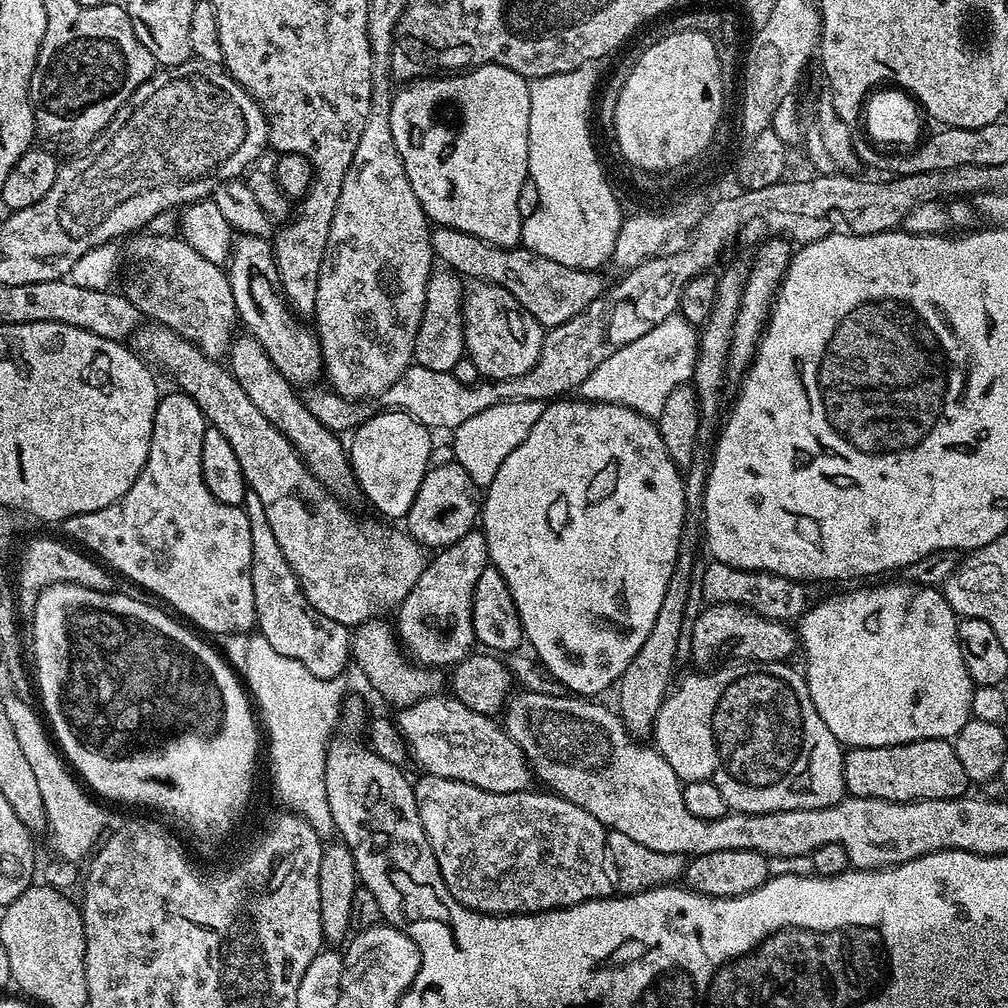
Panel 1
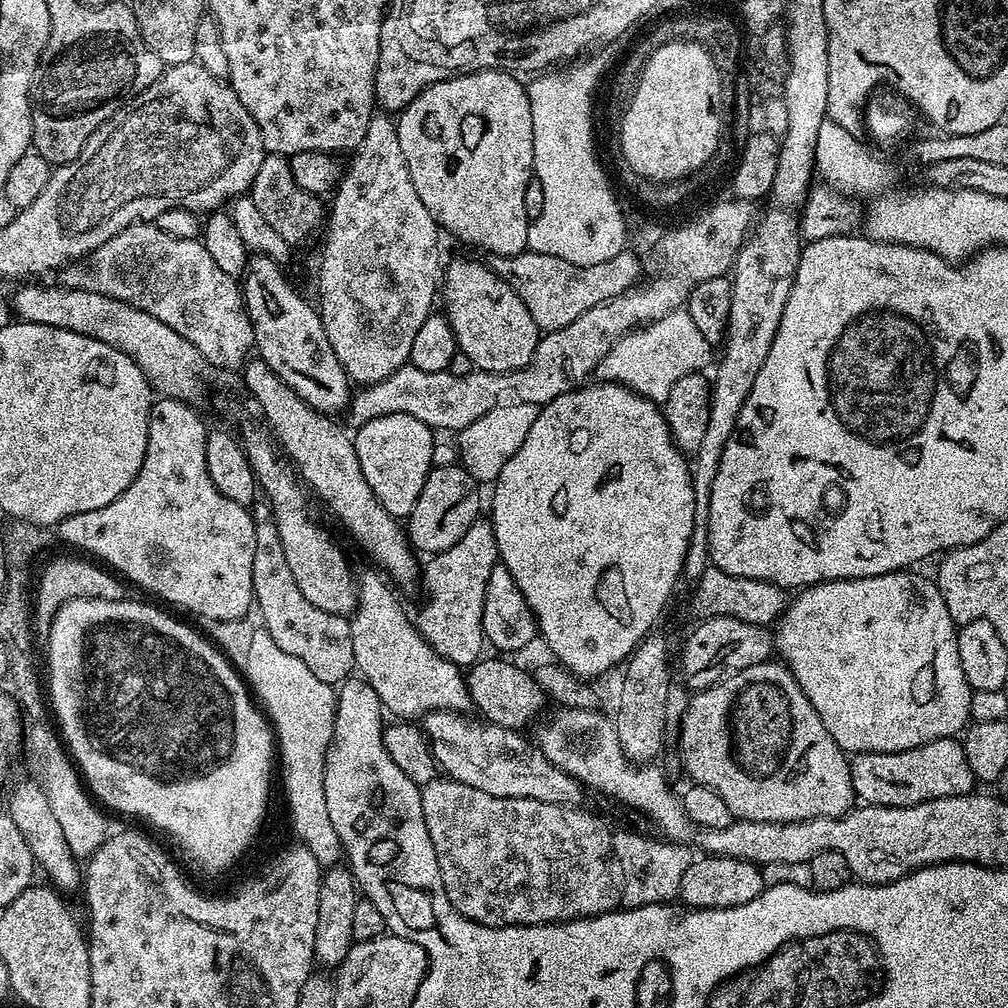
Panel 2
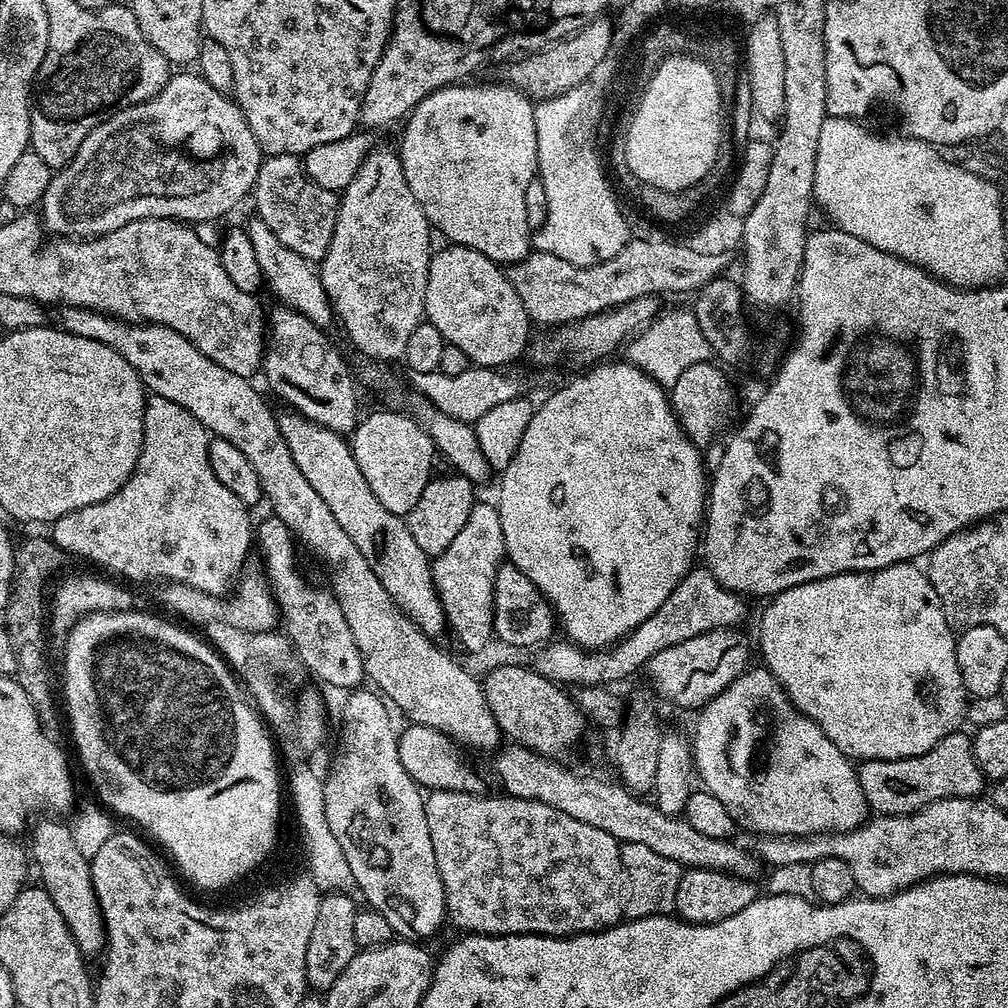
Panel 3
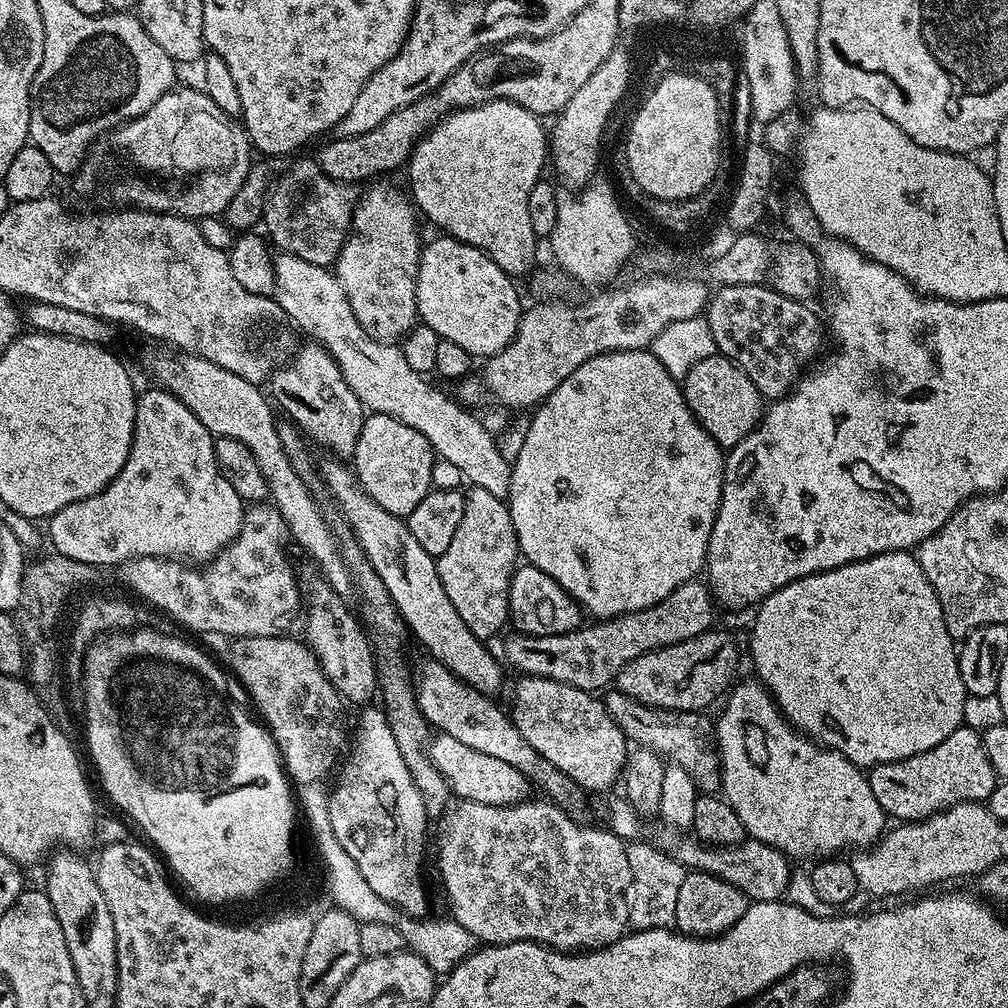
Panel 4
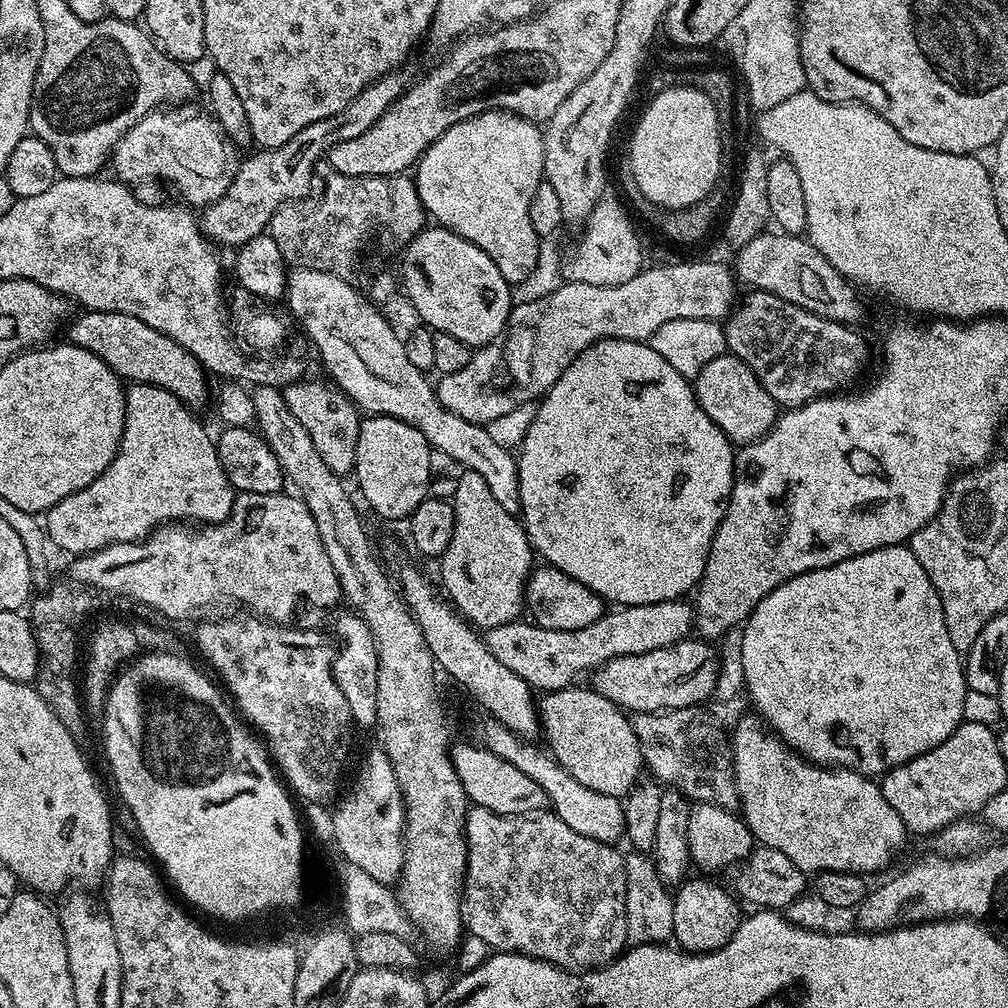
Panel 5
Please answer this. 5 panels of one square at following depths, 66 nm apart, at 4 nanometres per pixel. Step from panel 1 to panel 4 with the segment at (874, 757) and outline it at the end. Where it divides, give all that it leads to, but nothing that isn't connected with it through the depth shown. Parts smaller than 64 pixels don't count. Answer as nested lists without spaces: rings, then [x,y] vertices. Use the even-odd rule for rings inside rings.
[[[961,726],[950,734],[950,738],[942,738],[938,746],[926,750],[917,756],[911,756],[898,762],[875,765],[867,773],[870,790],[874,790],[874,798],[878,798],[878,806],[896,822],[924,820],[936,812],[944,812],[955,804],[975,804],[987,801],[988,795],[995,790],[998,777],[994,766],[990,766],[990,758],[986,758],[986,746],[983,735],[977,729]]]

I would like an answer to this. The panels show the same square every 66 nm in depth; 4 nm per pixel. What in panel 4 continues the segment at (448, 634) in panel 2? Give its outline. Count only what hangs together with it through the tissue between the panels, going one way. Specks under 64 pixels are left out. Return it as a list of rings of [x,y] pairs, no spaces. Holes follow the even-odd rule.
[[[475,486],[469,487],[464,498],[462,523],[458,526],[450,547],[446,549],[446,554],[442,554],[437,559],[436,569],[438,578],[442,578],[442,586],[446,590],[446,595],[450,597],[450,602],[454,602],[454,610],[458,610],[462,622],[470,626],[470,634],[474,634],[480,640],[491,641],[491,636],[503,624],[509,623],[508,591],[512,574],[518,567],[519,556],[520,547],[516,541],[514,522],[510,518],[507,503],[501,497],[490,494],[490,490],[482,490]]]

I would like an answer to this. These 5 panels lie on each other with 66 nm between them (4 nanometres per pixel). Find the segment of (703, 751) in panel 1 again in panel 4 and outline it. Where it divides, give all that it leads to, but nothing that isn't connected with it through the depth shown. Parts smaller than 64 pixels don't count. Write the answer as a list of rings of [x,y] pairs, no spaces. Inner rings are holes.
[[[751,679],[737,688],[735,685],[727,693],[723,701],[724,709],[720,717],[714,720],[714,743],[720,757],[722,796],[734,814],[738,814],[738,822],[742,822],[745,833],[751,839],[778,849],[793,861],[812,862],[817,858],[844,854],[844,851],[871,848],[886,831],[886,814],[882,806],[878,806],[874,790],[870,790],[867,775],[842,754],[797,732],[780,713],[771,692],[759,679]]]

